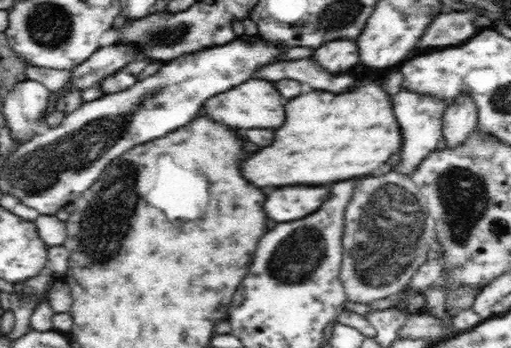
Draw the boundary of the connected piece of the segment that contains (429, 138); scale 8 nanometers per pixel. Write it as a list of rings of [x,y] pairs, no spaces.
[[[401,91],[393,97],[393,117],[397,119],[399,131],[401,131],[401,153],[399,161],[389,167],[391,173],[401,176],[409,176],[423,163],[428,155],[437,150],[437,143],[442,137],[441,115],[446,109],[441,100],[435,100],[427,96],[419,96],[413,93]]]

